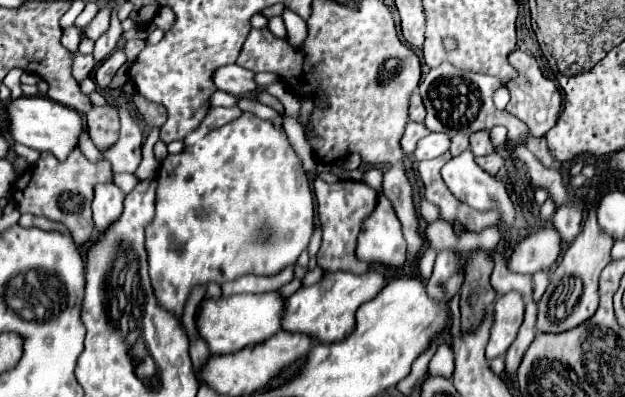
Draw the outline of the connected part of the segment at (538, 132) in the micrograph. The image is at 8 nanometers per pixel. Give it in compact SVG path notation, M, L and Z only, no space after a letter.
M514 51L510 53L510 65L518 71L518 77L508 85L510 89L510 103L506 105L506 111L516 115L518 119L526 121L532 129L534 137L544 137L558 121L562 108L562 96L556 83L548 83L548 79L542 75L536 59L532 55Z

